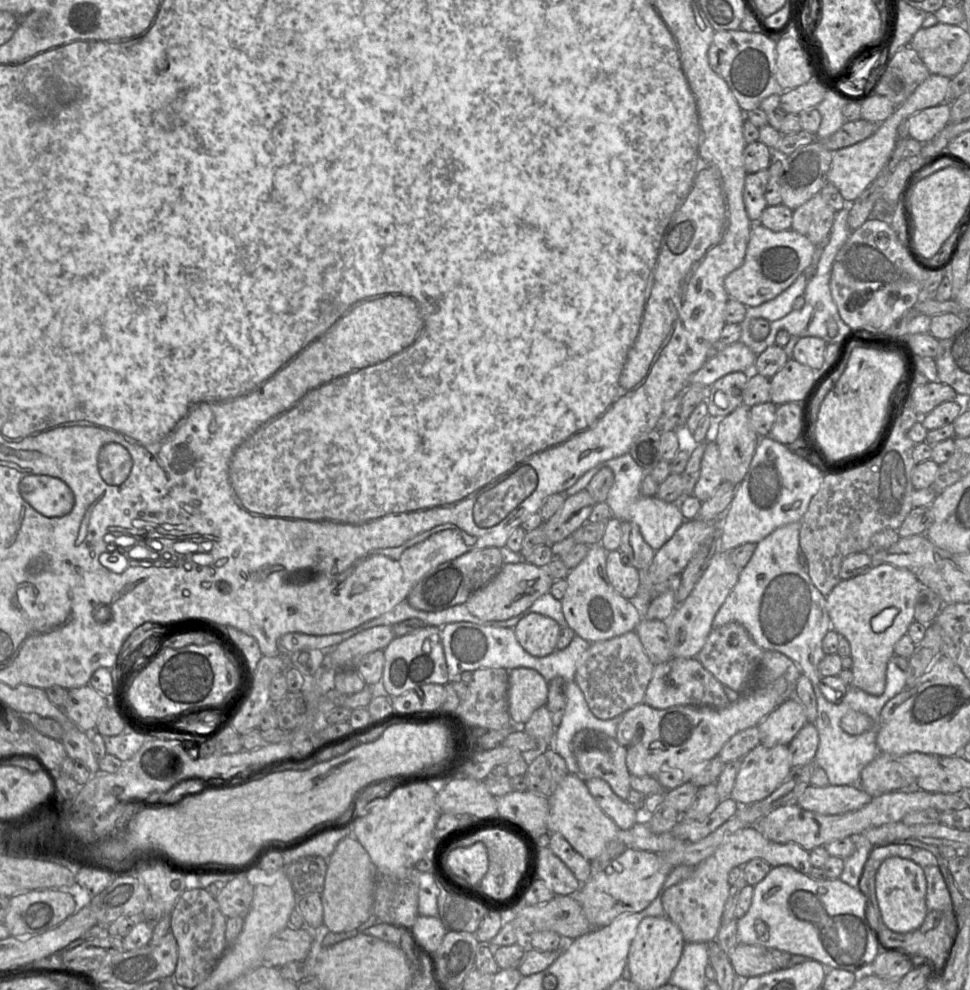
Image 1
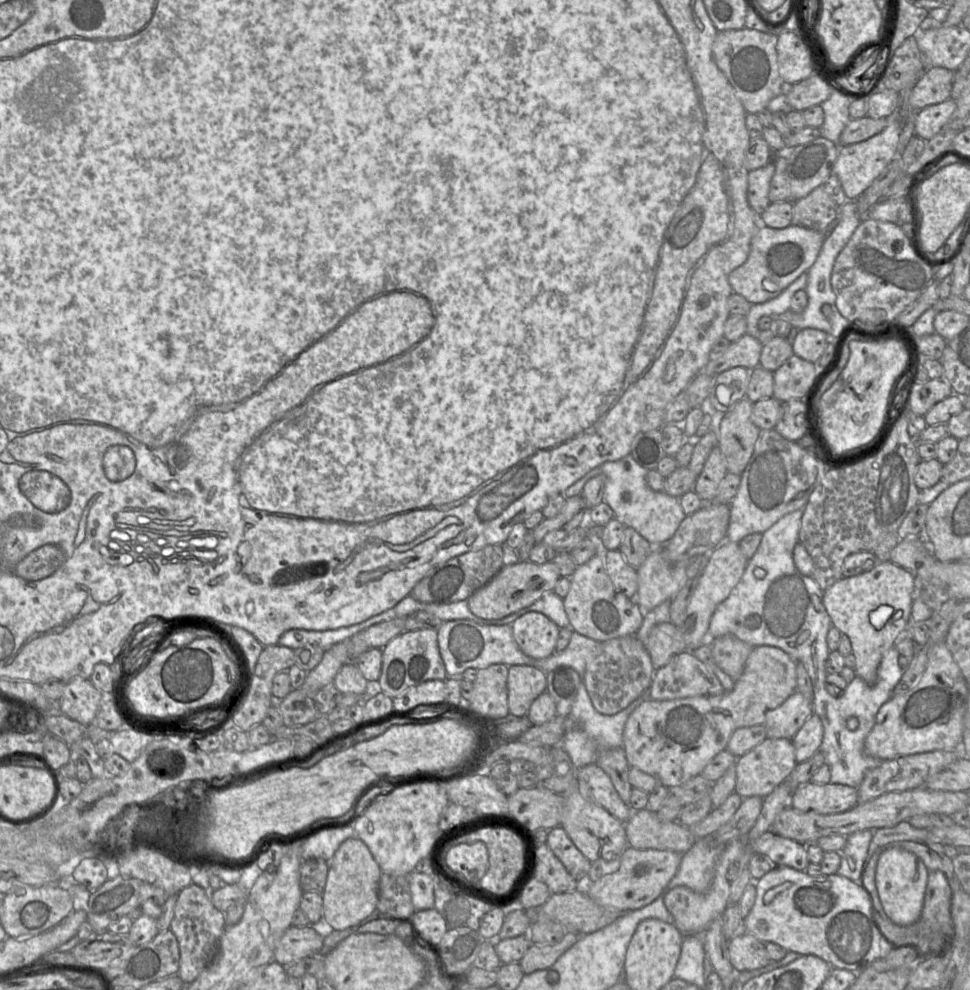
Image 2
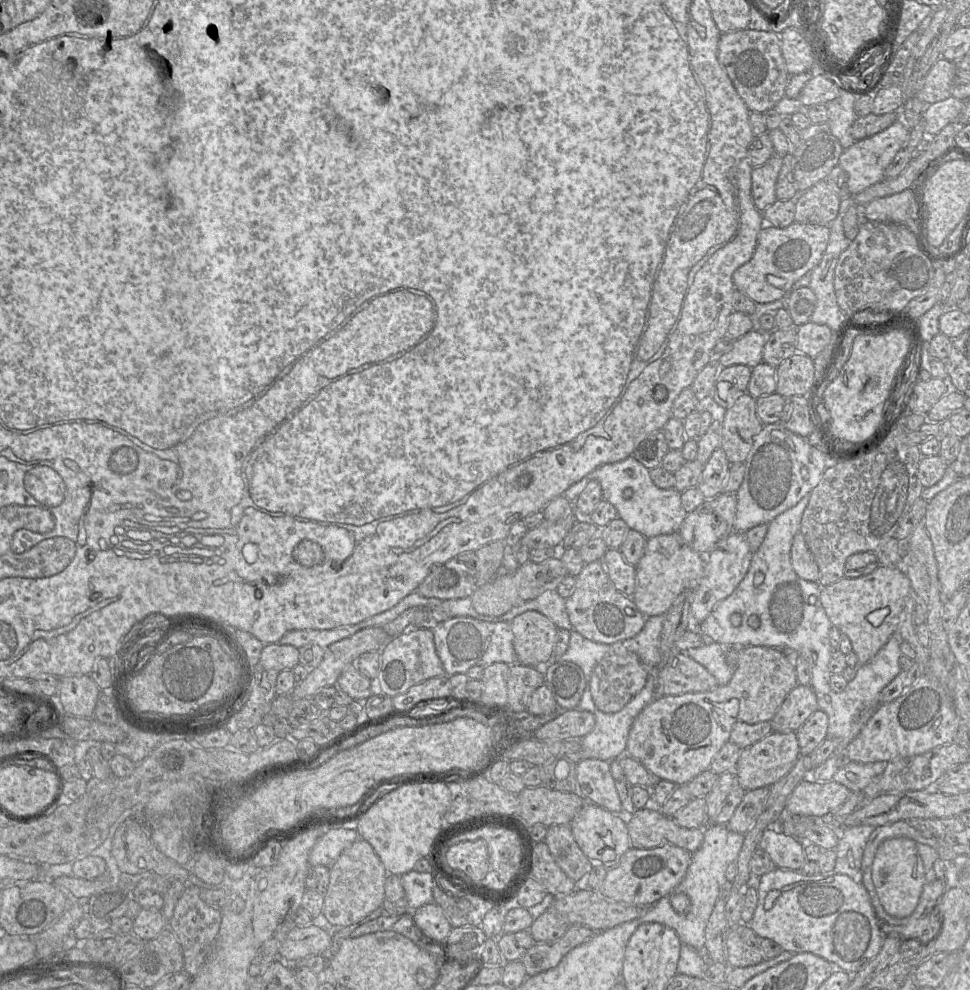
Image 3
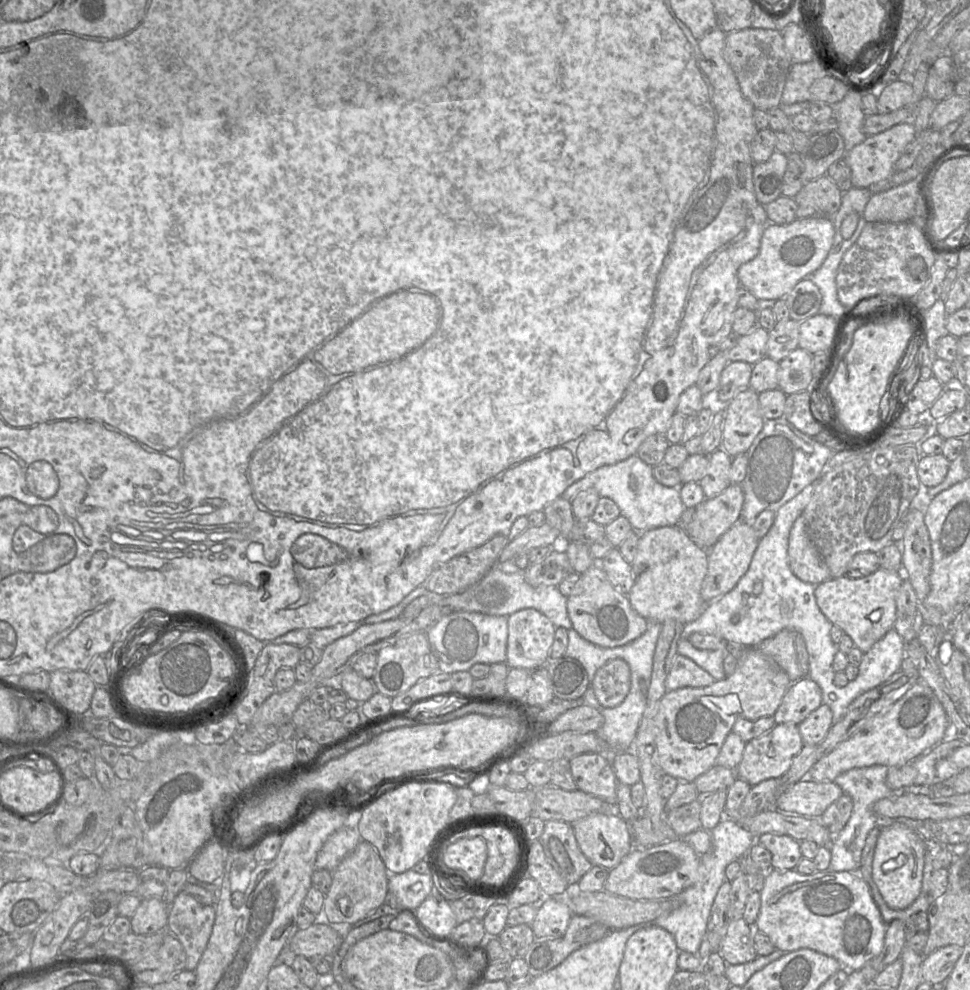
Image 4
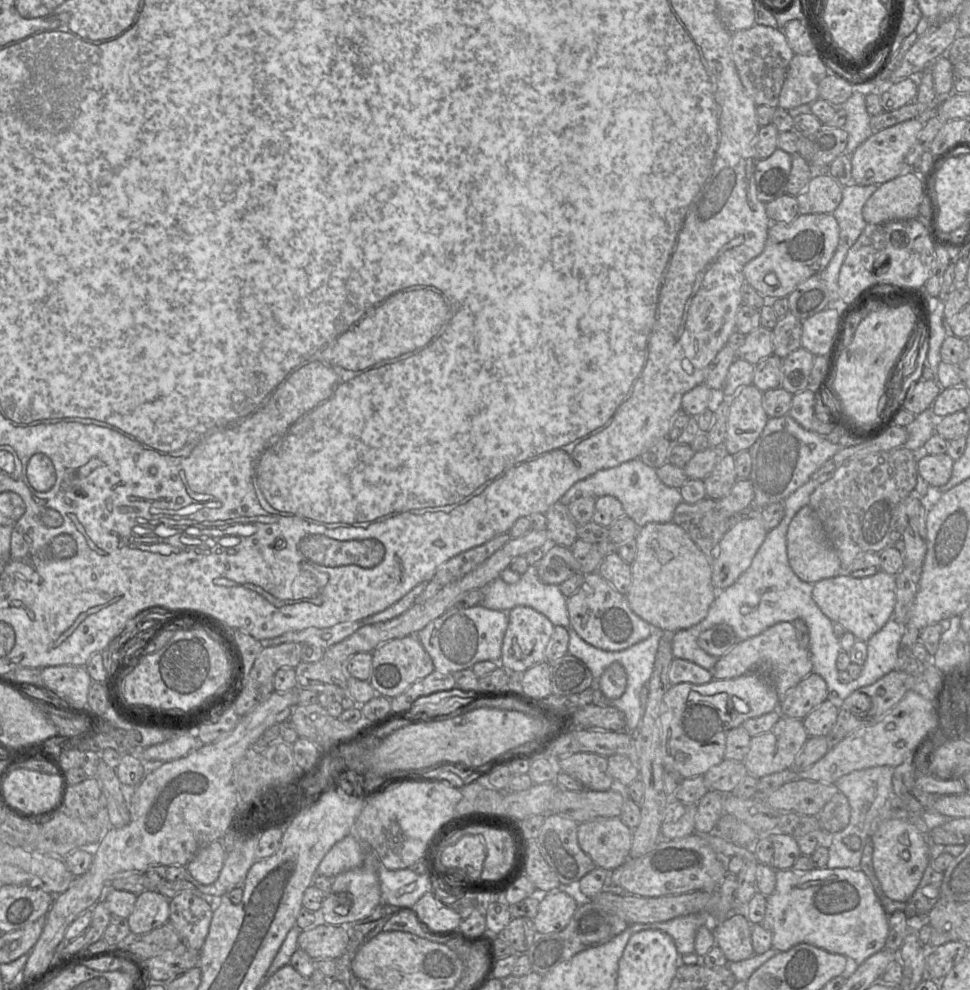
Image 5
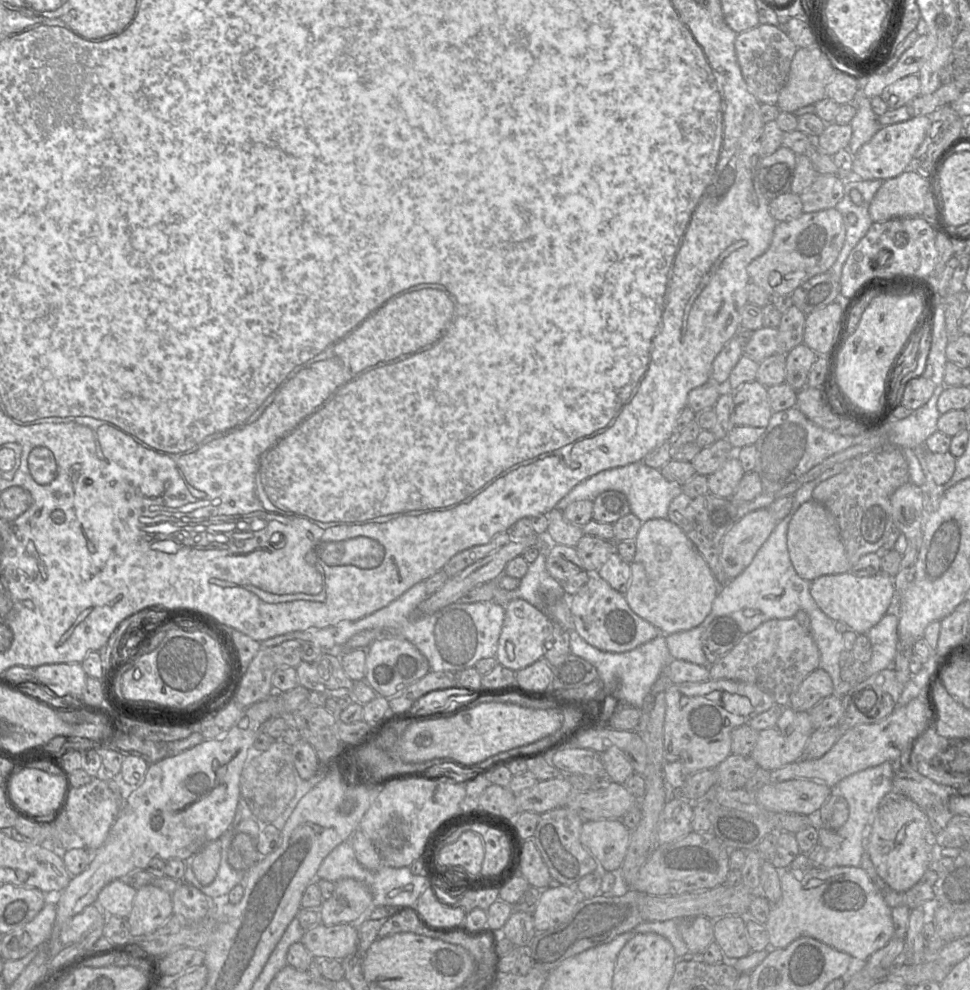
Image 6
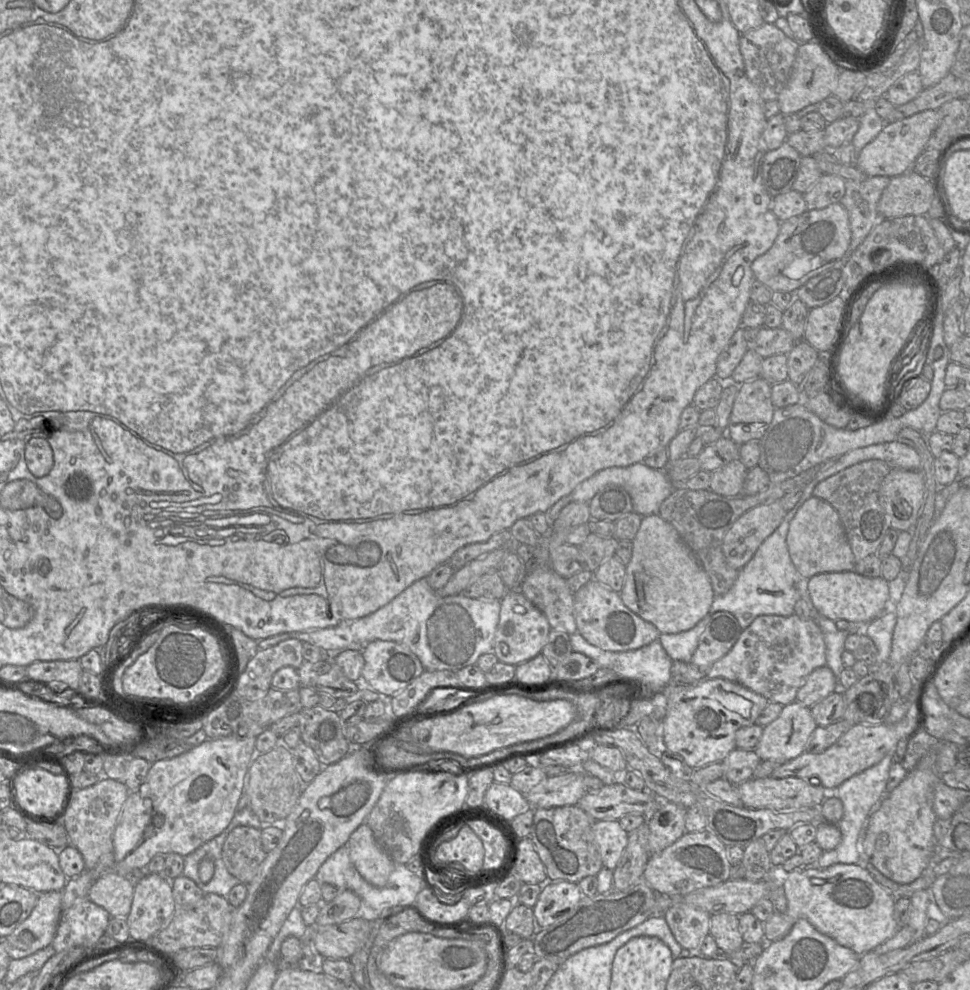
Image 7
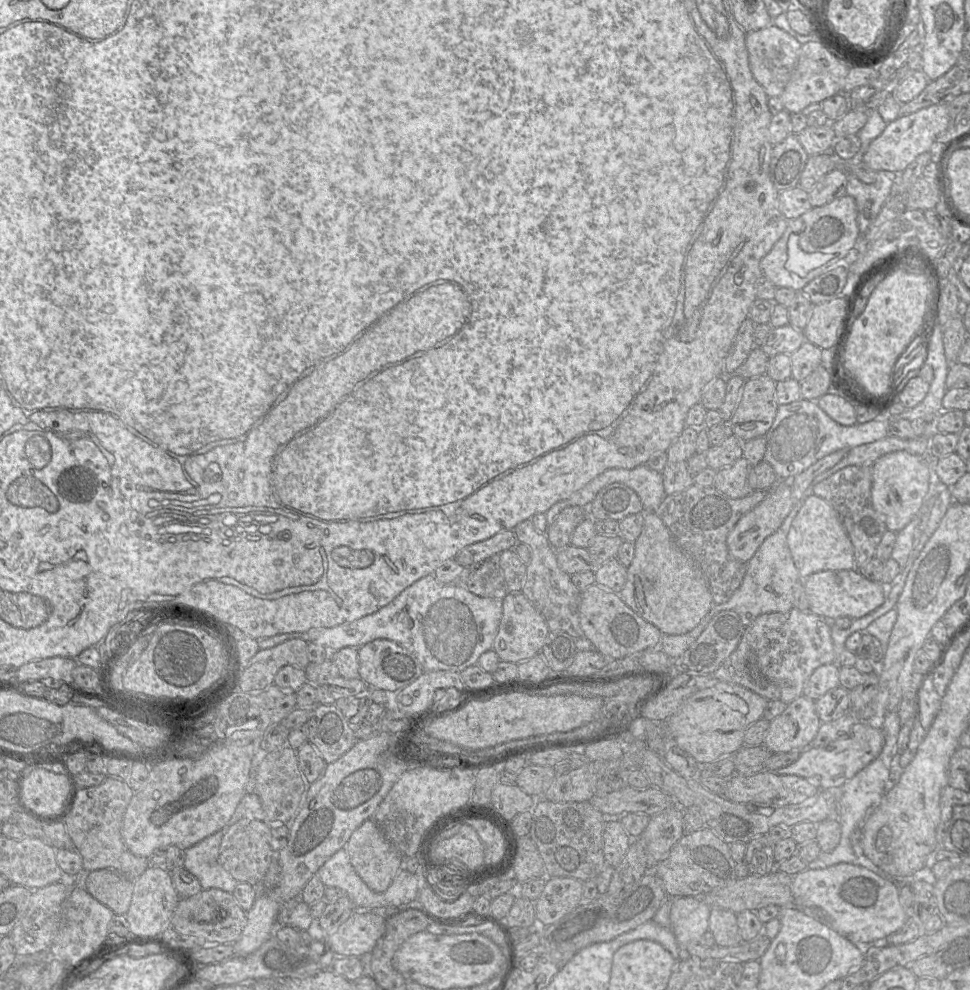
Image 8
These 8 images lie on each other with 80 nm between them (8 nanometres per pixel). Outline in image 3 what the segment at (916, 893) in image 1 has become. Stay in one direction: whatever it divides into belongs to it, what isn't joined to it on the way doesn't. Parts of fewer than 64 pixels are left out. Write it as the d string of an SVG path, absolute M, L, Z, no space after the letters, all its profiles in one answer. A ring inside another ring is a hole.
M907 837L883 841L872 864L872 879L885 911L895 918L910 916L915 910L925 884L925 869L917 842Z

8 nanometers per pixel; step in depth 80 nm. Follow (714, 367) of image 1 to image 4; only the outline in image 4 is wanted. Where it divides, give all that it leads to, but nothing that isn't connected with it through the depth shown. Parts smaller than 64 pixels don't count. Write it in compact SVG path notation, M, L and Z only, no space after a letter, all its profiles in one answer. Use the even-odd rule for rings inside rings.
M756 326L749 333L740 336L738 343L727 351L729 361L744 361L754 365L766 356L769 331Z

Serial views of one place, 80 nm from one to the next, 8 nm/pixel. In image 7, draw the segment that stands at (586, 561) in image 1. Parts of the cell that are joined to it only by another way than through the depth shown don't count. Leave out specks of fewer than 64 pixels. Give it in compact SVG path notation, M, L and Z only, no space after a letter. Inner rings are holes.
M594 578L574 593L574 617L577 632L590 644L612 652L639 649L658 640L661 633L625 606L620 594Z

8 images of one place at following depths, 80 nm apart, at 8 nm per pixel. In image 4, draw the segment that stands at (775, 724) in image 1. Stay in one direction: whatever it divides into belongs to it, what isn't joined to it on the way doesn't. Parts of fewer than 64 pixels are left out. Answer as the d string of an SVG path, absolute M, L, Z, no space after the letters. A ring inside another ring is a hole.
M809 676L793 682L773 715L776 724L799 725L822 704L822 691Z

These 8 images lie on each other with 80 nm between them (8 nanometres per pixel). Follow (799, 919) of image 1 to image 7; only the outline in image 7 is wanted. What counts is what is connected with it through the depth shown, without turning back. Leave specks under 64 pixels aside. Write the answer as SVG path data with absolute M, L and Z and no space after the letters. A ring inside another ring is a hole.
M857 864L797 869L782 875L782 886L788 907L785 913L775 912L764 923L764 940L767 943L783 939L799 919L806 919L820 933L862 956L899 930L894 918L895 898Z

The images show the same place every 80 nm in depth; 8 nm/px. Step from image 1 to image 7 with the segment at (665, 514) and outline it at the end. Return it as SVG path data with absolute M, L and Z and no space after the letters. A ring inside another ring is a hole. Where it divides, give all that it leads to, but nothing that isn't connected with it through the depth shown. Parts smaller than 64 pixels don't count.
M643 462L634 463L627 467L610 467L603 469L584 480L567 496L559 499L547 511L549 521L553 521L559 512L573 502L589 503L595 494L607 485L617 485L624 488L631 497L633 511L642 517L658 514L662 502L674 491L674 486L664 470L648 467Z

